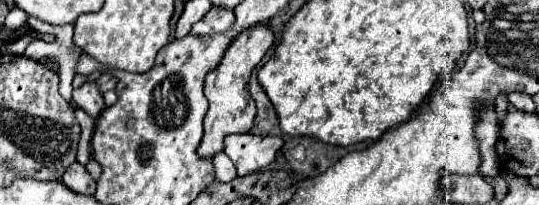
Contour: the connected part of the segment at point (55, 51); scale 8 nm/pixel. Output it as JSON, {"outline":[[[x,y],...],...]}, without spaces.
{"outline":[[[33,17],[27,19],[29,27],[39,27],[41,33],[53,33],[57,37],[55,43],[43,43],[33,41],[23,55],[29,59],[55,59],[59,65],[59,77],[61,77],[61,97],[65,101],[71,101],[73,93],[73,77],[75,77],[75,63],[79,57],[79,49],[73,45],[73,25],[47,25],[43,21],[37,21]]]}

